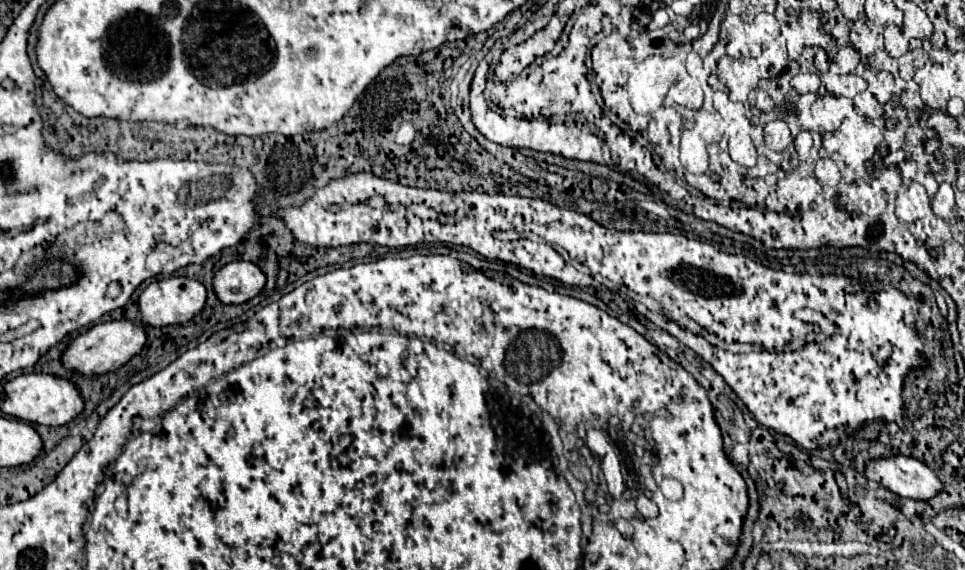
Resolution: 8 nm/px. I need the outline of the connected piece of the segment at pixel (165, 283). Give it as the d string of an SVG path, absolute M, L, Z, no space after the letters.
M168 277L162 281L152 281L138 299L138 309L142 315L142 323L150 327L166 327L176 323L186 323L194 315L198 315L206 301L206 289L202 283L188 277Z

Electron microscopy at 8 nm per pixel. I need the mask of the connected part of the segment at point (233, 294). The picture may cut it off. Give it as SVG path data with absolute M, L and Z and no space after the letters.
M232 261L224 265L212 281L218 301L226 305L246 303L256 297L266 283L264 273L250 261Z

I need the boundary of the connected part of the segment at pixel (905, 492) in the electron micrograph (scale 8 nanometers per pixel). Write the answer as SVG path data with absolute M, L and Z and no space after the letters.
M890 455L866 461L864 477L880 483L900 497L910 499L926 501L942 489L940 479L926 463L904 455Z

